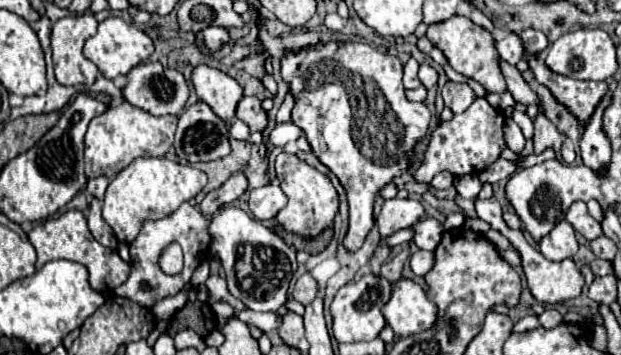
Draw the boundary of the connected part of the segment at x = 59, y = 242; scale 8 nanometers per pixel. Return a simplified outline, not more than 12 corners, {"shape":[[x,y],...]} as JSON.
{"shape":[[80,210],[36,224],[28,240],[36,268],[74,260],[88,268],[90,286],[110,292],[130,266],[96,242]]}

